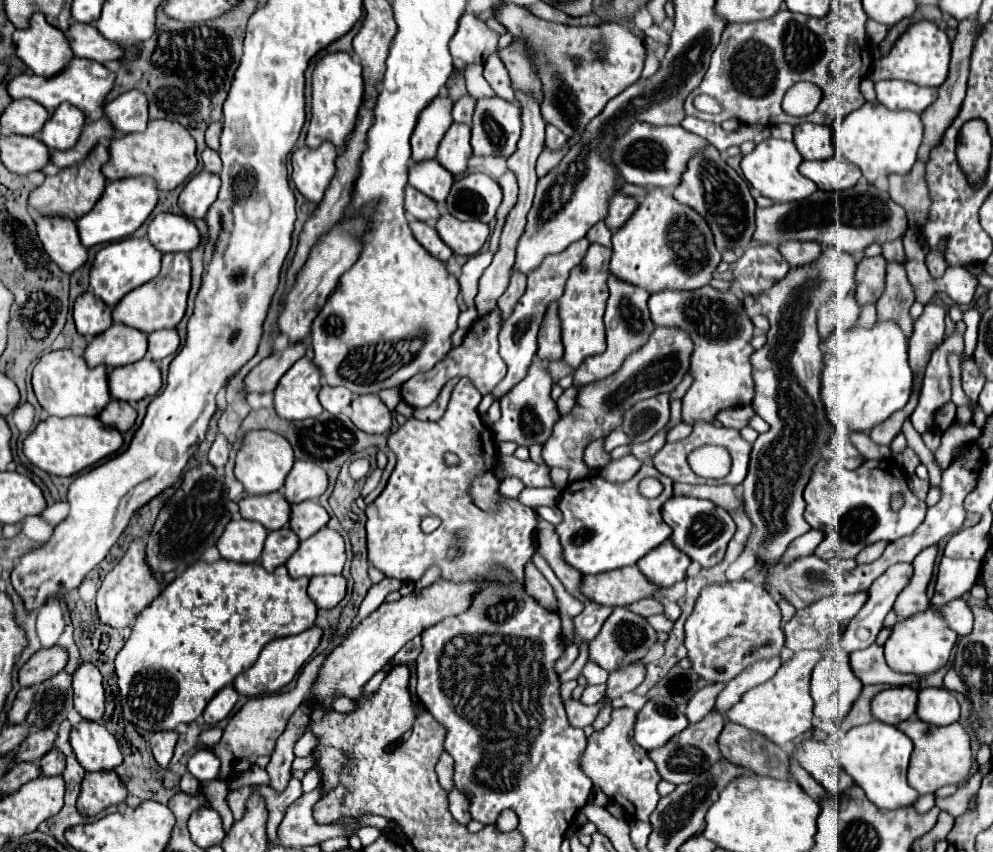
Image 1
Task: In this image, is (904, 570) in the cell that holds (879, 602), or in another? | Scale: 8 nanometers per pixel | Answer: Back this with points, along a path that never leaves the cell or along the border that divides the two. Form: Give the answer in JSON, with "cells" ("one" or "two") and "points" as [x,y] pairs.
{"cells":"one","points":[[890,584]]}

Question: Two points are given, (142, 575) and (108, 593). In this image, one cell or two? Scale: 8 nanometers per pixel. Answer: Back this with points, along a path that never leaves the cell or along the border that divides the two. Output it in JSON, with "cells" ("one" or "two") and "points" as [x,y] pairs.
{"cells":"one","points":[[125,584]]}

